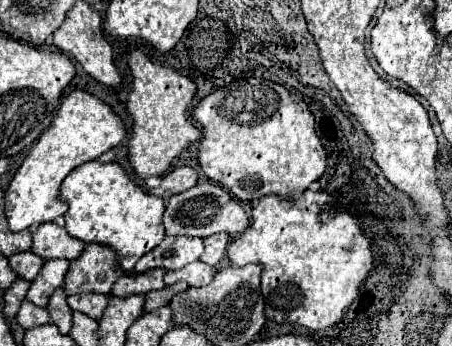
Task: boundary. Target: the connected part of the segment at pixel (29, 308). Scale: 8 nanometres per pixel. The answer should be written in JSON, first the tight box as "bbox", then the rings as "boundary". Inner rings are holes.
{"bbox":[17,299,49,329],"boundary":[[[25,299],[17,313],[17,321],[23,329],[33,329],[33,327],[49,323],[49,311],[45,307],[37,307]]]}

